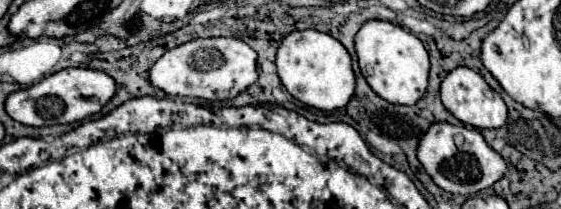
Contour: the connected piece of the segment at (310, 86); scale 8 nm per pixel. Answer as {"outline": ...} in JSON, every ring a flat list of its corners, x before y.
{"outline":[[314,29,290,33,288,37,284,37,278,49,276,67,288,93,310,107,322,111,342,109,354,95,356,75,352,71,352,57,346,47,328,33,320,33]]}

